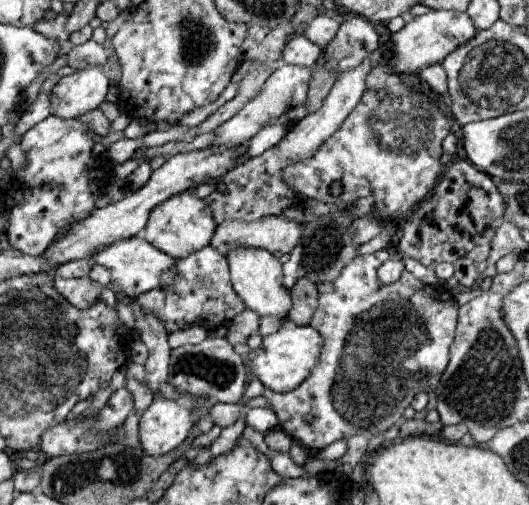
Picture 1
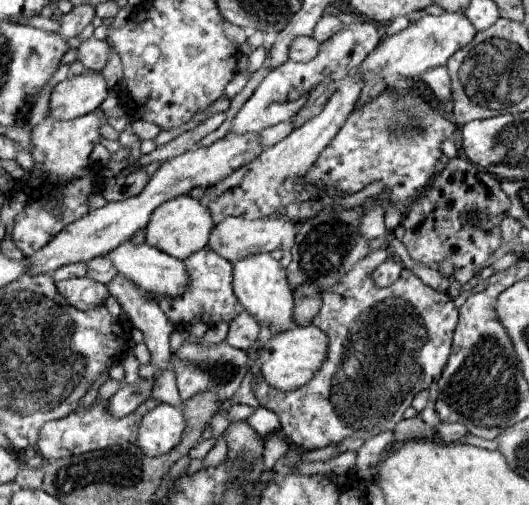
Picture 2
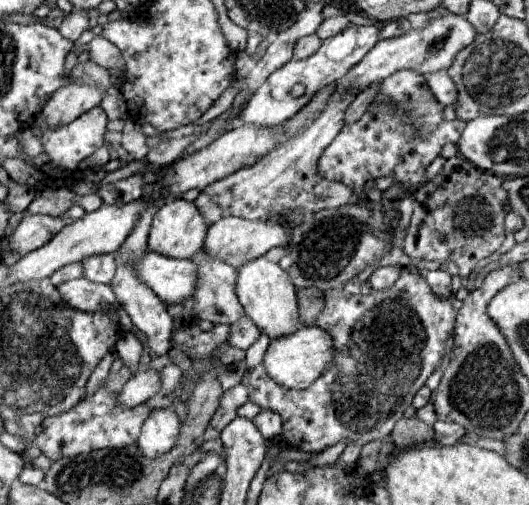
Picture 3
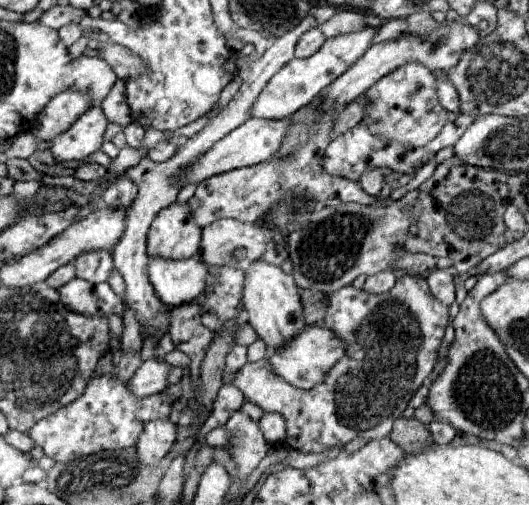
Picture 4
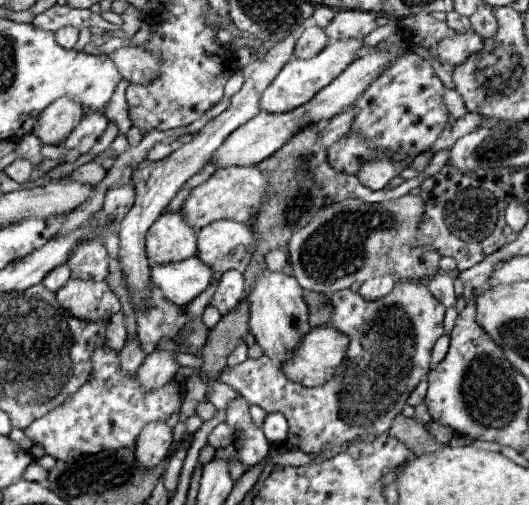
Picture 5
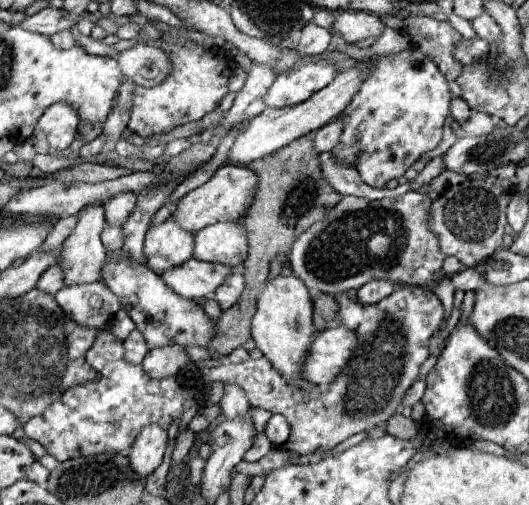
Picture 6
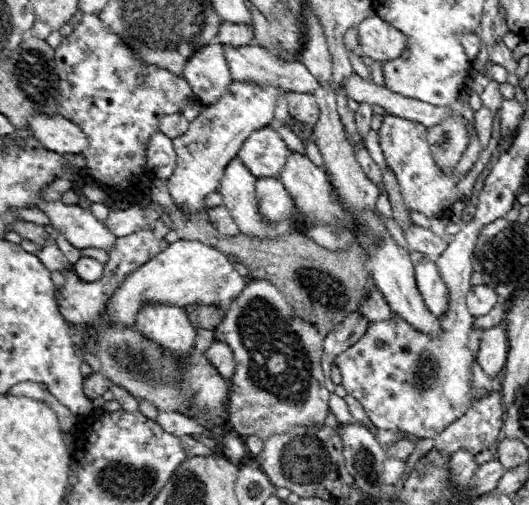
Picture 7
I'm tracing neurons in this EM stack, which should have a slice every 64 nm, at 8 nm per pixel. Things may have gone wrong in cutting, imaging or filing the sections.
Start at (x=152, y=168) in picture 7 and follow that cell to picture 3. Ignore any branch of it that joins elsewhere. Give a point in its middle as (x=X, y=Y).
(x=146, y=383)

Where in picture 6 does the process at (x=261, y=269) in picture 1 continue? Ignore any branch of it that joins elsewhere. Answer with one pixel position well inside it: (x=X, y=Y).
(x=284, y=328)

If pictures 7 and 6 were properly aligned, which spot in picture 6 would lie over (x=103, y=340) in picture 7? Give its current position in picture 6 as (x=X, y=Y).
(x=350, y=415)

